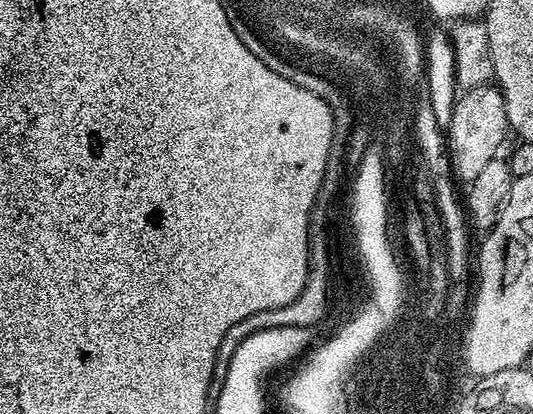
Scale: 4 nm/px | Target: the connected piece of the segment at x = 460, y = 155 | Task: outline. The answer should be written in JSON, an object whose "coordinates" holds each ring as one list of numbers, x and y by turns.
{"coordinates":[[495,85,467,88,454,103,452,120,446,128,448,157,452,161,453,176,465,184,472,183,474,177,478,177,478,172,486,166,486,161,501,154,500,146,507,135,510,135,510,128,500,88]]}

